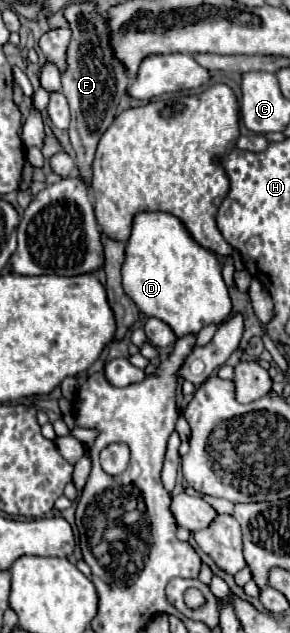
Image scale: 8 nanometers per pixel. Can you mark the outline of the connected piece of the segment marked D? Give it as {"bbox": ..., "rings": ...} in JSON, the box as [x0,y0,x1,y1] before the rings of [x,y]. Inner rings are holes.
{"bbox":[121,212,231,338],"rings":[[[143,212],[133,220],[133,232],[125,246],[127,258],[121,268],[123,290],[137,304],[145,316],[159,318],[171,326],[177,338],[187,334],[197,334],[207,324],[221,324],[231,316],[231,298],[229,290],[221,278],[221,264],[211,250],[201,248],[179,218],[165,212]]]}

